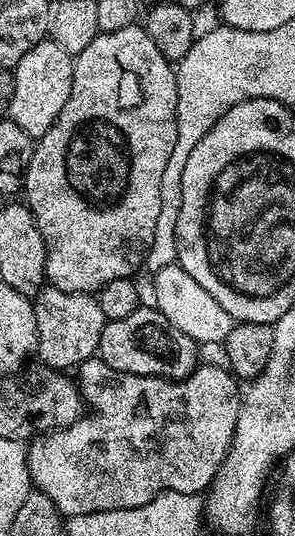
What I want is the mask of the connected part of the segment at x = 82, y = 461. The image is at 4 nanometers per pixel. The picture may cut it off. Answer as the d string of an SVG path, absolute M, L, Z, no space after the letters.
M97 356L79 366L78 374L87 413L74 424L31 439L26 446L33 487L50 496L61 515L83 518L86 512L103 514L149 505L165 492L196 496L199 490L207 491L228 454L238 424L242 386L231 370L200 364L190 376L169 380L118 372Z

